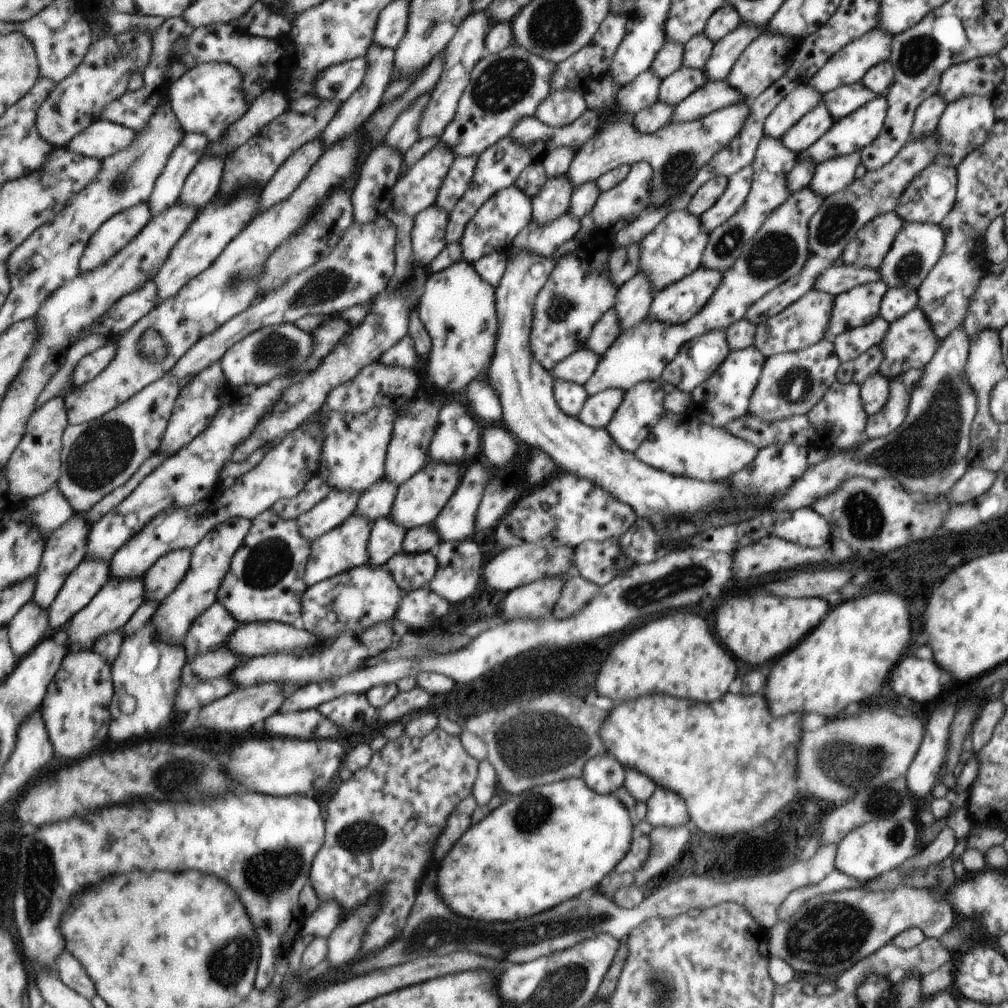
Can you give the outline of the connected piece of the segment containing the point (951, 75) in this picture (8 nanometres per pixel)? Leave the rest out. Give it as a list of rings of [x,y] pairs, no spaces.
[[[997,55],[978,56],[967,62],[953,64],[941,76],[941,84],[939,84],[936,92],[938,94],[937,98],[941,102],[945,102],[945,104],[964,96],[984,96],[989,98],[995,86],[1003,80],[1003,67]]]

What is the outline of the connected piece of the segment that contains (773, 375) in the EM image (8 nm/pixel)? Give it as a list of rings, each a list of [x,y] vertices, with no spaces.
[[[825,338],[805,350],[766,357],[761,378],[750,396],[746,414],[768,423],[788,416],[805,415],[826,394],[830,384],[837,380],[839,366],[841,361],[834,352],[834,345]]]

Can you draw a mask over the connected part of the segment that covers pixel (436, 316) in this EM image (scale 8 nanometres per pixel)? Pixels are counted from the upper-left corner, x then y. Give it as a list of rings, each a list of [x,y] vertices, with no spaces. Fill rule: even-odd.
[[[461,259],[442,271],[430,273],[426,277],[426,284],[416,307],[417,318],[427,331],[431,340],[431,350],[425,356],[425,370],[429,376],[429,382],[447,394],[457,394],[463,390],[467,383],[477,375],[481,375],[490,366],[494,356],[498,336],[498,316],[496,308],[495,292],[491,284],[487,284],[475,272],[473,264]]]

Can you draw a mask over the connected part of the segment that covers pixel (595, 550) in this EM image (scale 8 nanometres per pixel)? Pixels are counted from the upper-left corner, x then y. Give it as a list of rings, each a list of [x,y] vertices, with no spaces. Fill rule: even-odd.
[[[617,538],[593,542],[586,540],[573,547],[575,556],[575,570],[587,578],[589,582],[595,582],[599,586],[607,584],[613,576],[621,576],[627,572],[631,562],[625,558],[625,554],[617,546]]]

